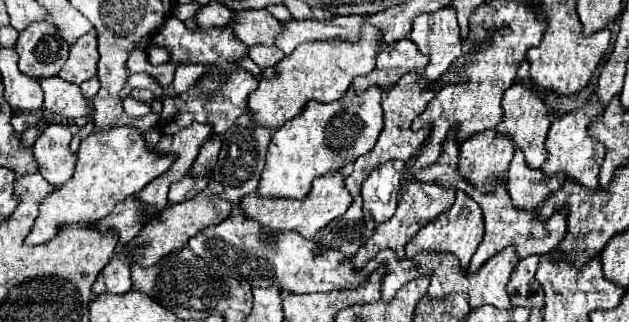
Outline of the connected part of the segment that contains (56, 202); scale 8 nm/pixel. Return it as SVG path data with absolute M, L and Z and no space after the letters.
M112 128L108 132L92 132L86 140L82 140L76 152L74 176L48 194L40 204L40 214L26 236L26 244L42 244L52 240L62 226L70 224L92 224L108 216L116 204L126 200L146 188L154 178L164 174L174 156L160 156L154 150L146 150L144 138L136 132L136 128Z

